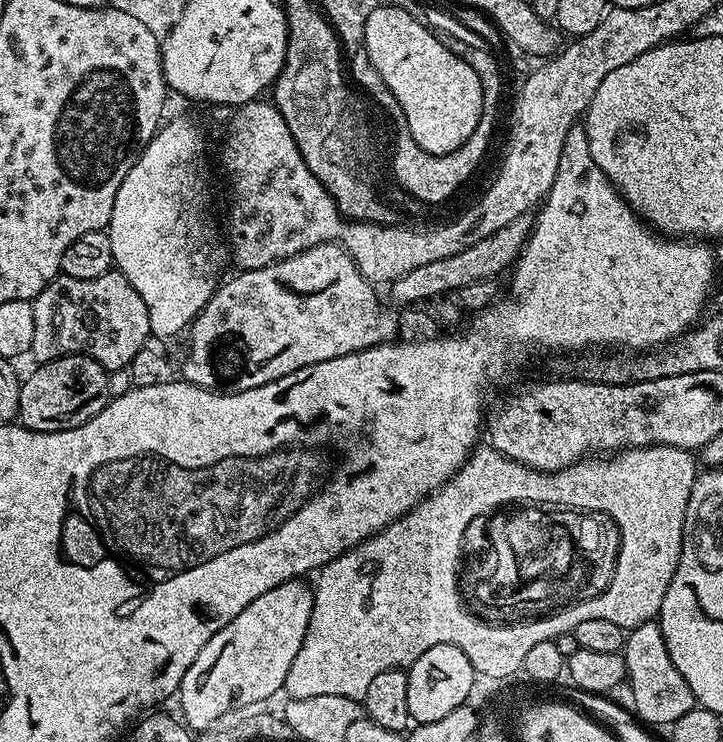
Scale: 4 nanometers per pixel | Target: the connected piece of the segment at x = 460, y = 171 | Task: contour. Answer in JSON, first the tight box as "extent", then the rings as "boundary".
{"extent":[392,115,491,204],"boundary":[[[402,115],[394,116],[397,125],[396,142],[392,156],[392,170],[397,182],[414,198],[428,204],[438,204],[452,197],[477,170],[482,160],[487,157],[491,149],[491,141],[480,144],[476,148],[476,133],[470,134],[470,138],[456,151],[446,155],[430,154],[418,146],[410,134],[410,128],[406,118]]]}

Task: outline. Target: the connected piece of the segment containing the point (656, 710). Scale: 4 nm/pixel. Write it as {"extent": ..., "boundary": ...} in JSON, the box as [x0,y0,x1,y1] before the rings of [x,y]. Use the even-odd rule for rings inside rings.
{"extent":[622,622,697,725],"boundary":[[[649,622],[631,629],[624,637],[622,655],[628,671],[626,684],[627,687],[632,687],[632,696],[636,699],[634,712],[645,725],[671,725],[673,720],[682,718],[682,714],[697,707],[696,695],[690,690],[686,678],[682,678],[674,662],[670,662],[659,623]]]}

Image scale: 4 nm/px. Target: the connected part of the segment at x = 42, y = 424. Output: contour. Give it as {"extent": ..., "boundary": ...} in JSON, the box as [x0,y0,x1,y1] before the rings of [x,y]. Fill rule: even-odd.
{"extent":[19,356,109,432],"boundary":[[[59,356],[56,360],[46,360],[35,365],[36,369],[23,377],[20,385],[19,423],[35,432],[61,432],[82,426],[90,418],[97,416],[109,402],[109,373],[89,356]]]}

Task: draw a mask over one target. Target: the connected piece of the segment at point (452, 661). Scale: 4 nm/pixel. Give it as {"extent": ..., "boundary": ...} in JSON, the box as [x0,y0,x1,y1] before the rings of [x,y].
{"extent":[406,644,478,724],"boundary":[[[449,644],[430,646],[430,650],[426,650],[426,654],[422,654],[422,658],[415,660],[407,669],[407,673],[406,703],[416,724],[438,722],[438,718],[446,718],[450,710],[466,704],[470,684],[478,678],[470,658],[466,658],[458,646]]]}

